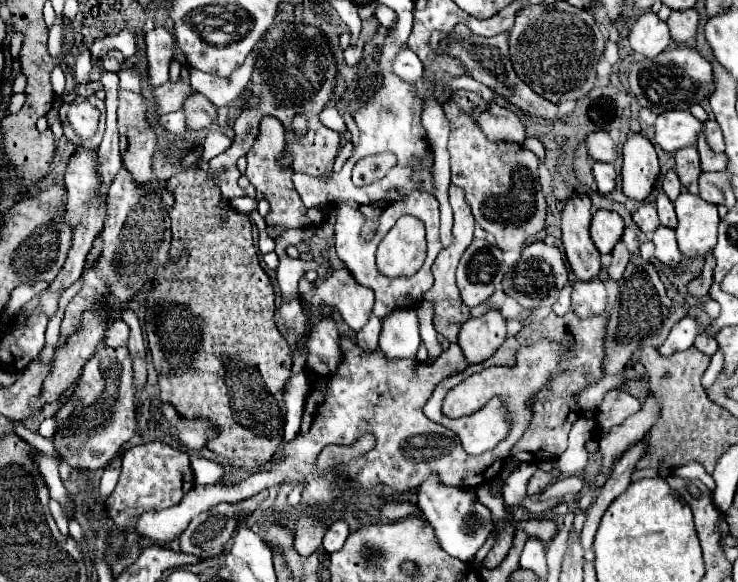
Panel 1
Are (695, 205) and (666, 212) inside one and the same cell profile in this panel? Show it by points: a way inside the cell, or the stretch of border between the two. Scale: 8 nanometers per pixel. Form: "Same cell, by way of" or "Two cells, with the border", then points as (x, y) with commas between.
Two cells, with the border (673, 202), (678, 220), (677, 227), (675, 228)

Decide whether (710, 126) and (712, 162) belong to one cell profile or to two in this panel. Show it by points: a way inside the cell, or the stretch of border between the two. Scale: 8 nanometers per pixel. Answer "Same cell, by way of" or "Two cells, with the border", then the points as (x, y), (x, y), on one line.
Two cells, with the border (703, 133), (705, 135), (706, 141), (708, 142), (708, 145), (712, 148), (712, 151), (715, 151), (717, 154), (724, 153)

